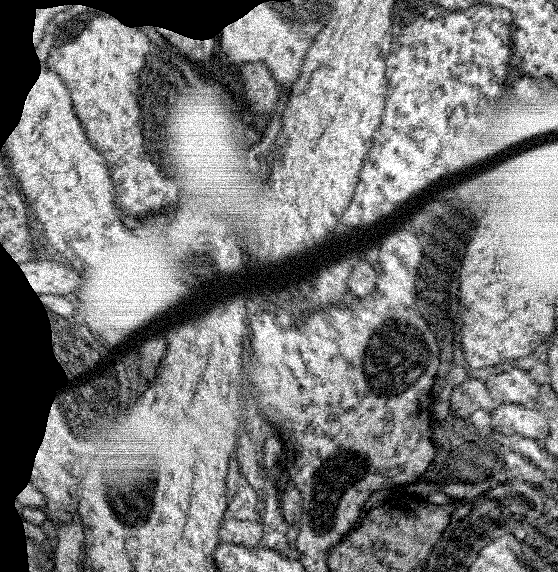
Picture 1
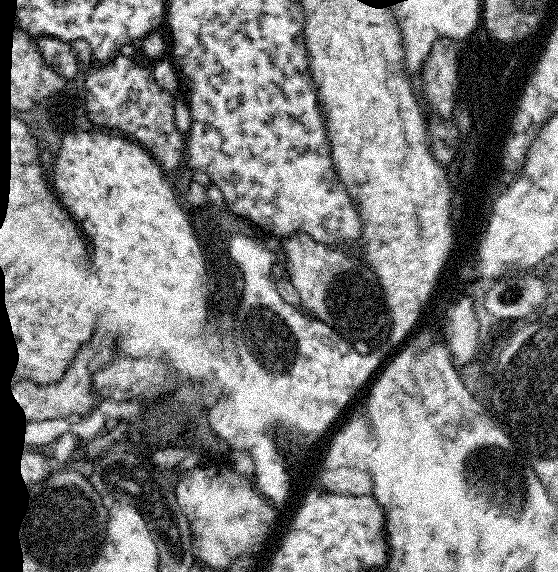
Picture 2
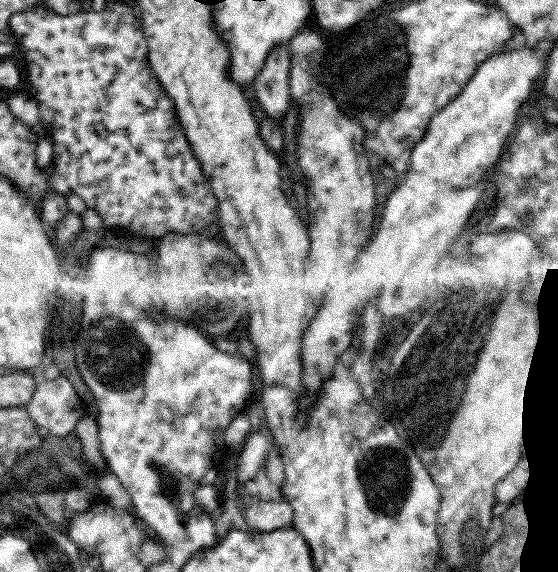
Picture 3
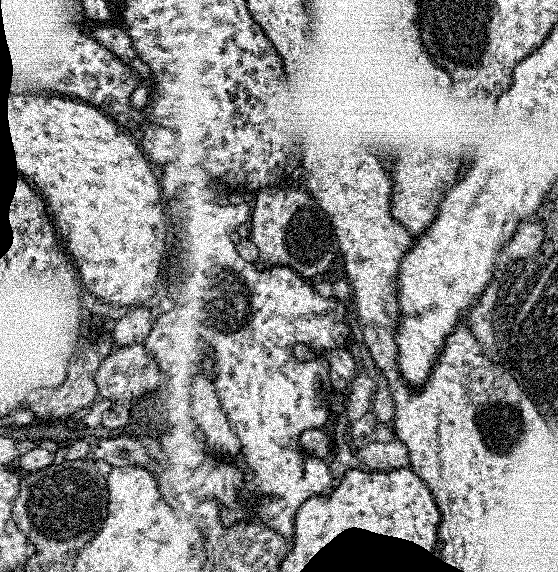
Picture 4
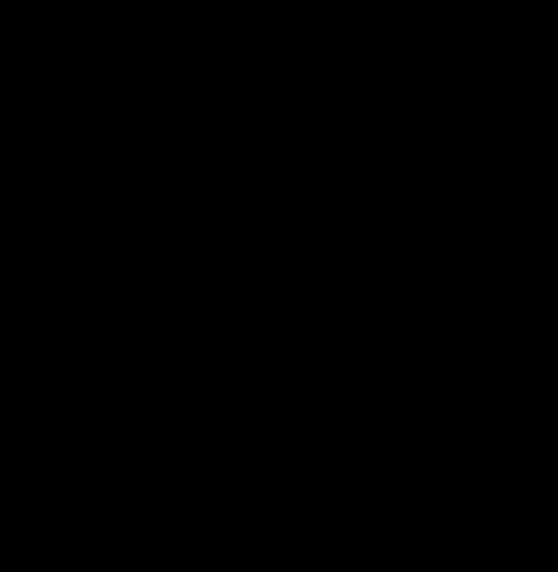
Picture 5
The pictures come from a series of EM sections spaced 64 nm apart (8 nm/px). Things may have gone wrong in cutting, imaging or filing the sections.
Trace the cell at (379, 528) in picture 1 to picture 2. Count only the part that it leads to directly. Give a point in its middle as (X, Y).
(226, 521)

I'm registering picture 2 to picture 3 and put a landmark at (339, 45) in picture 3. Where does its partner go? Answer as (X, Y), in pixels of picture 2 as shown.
(511, 57)

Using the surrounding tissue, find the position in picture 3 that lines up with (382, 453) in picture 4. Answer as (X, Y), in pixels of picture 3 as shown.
(268, 512)

